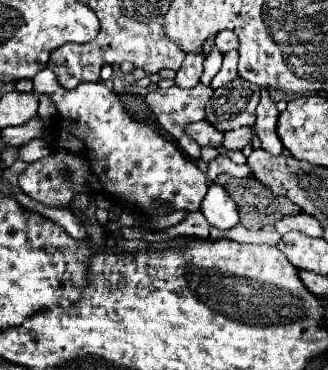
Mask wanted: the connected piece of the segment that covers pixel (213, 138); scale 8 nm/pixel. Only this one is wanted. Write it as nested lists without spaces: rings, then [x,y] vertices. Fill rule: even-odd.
[[[199,121],[199,123],[191,123],[191,127],[187,127],[187,135],[191,135],[203,147],[203,145],[219,145],[219,143],[223,143],[225,133],[215,129],[211,123]]]

